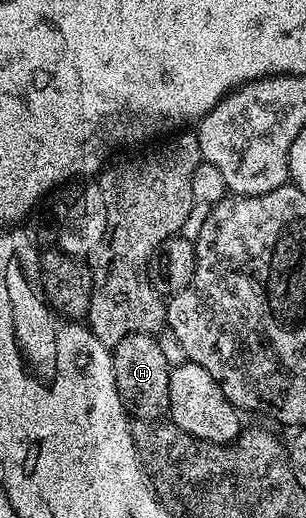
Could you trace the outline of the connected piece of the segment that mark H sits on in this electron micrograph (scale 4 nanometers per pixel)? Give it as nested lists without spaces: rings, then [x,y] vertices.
[[[132,333],[125,336],[112,348],[112,370],[115,371],[117,390],[122,400],[129,406],[130,412],[138,420],[154,421],[164,418],[170,405],[170,371],[172,366],[167,363],[167,357],[154,334]]]

